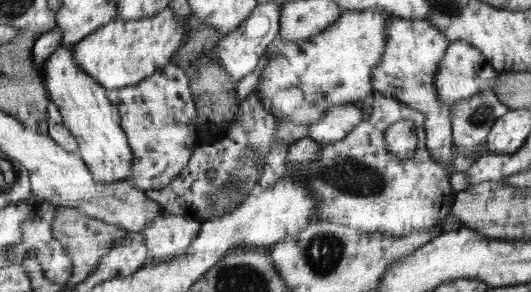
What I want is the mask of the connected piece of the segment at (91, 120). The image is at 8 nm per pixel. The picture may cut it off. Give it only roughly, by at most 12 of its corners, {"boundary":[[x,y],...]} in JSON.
{"boundary":[[61,46],[41,75],[97,182],[135,154],[107,89]]}

